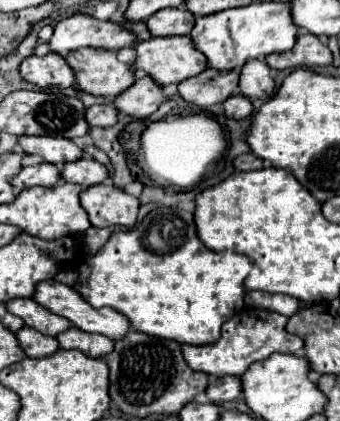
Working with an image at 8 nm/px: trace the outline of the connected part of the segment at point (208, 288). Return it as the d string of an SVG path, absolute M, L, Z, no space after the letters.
M161 206L149 212L135 228L115 230L111 238L105 242L105 246L87 262L83 262L83 266L79 268L79 280L73 284L73 288L93 308L109 306L127 316L131 328L137 332L155 338L175 340L179 344L205 346L217 342L223 322L233 318L233 314L243 308L243 280L247 278L249 268L251 258L243 254L231 250L213 252L205 248L203 242L199 242L197 238L191 212Z

